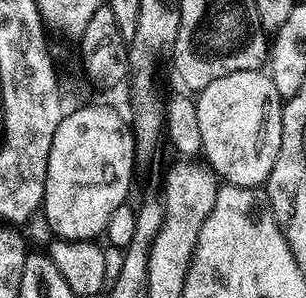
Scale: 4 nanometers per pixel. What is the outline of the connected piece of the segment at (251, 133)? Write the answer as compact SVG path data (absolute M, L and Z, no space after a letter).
M266 71L233 72L198 93L204 159L220 179L237 187L260 187L270 176L281 144L283 99Z

